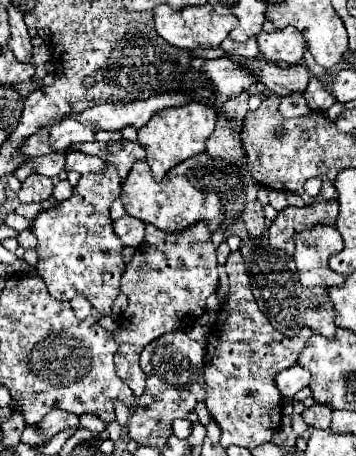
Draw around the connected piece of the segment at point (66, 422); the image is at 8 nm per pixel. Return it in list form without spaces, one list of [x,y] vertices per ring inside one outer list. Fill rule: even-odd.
[[[53,409],[53,413],[47,413],[45,419],[39,423],[39,427],[45,431],[43,435],[47,435],[47,439],[51,439],[55,433],[59,433],[67,427],[77,427],[77,425],[79,425],[79,419],[75,415],[59,411],[59,409]]]

